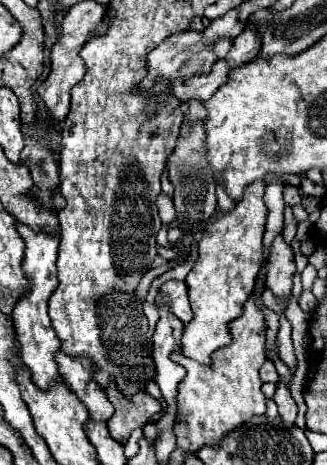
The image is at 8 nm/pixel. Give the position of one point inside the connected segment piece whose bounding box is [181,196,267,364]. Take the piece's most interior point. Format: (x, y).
(231, 251)

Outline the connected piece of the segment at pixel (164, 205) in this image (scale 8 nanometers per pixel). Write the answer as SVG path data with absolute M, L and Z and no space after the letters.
M165 192L159 194L159 198L157 198L157 210L159 210L159 216L161 216L163 224L175 220L175 208L173 208L173 200L171 200L169 194L165 194Z

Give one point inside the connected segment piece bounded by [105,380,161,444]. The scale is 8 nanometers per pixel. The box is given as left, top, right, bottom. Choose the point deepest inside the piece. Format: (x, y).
(130, 413)

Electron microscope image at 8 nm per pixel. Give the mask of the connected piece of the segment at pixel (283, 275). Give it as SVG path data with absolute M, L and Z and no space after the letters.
M277 236L273 240L265 268L267 268L265 276L267 288L273 290L275 296L287 300L291 296L291 276L295 272L295 262L293 262L293 250L283 240L283 236Z

